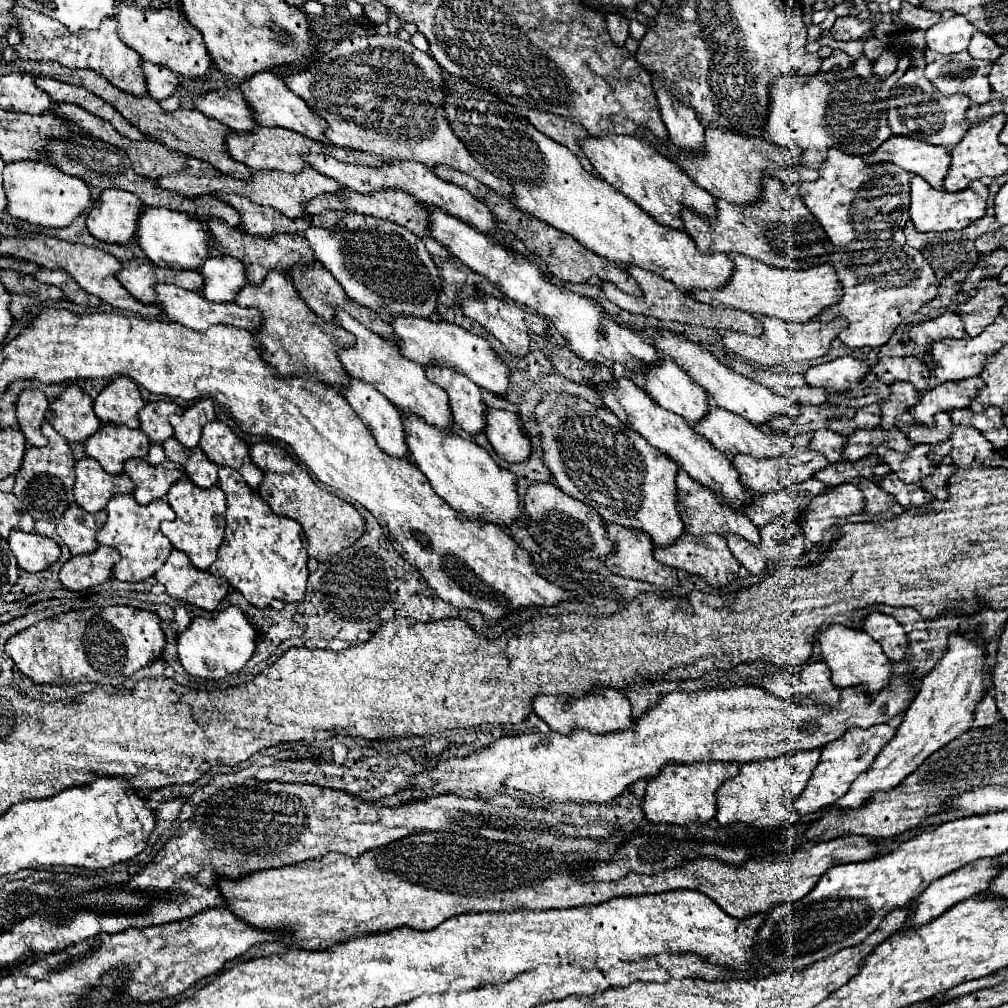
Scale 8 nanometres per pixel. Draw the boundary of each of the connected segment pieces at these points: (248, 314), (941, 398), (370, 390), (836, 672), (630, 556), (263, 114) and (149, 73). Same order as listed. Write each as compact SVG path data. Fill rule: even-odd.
M167 283L155 285L155 295L157 295L157 305L161 307L163 315L169 321L181 323L181 325L185 325L193 331L207 331L209 327L213 327L217 323L229 323L229 325L235 325L235 327L255 331L255 329L259 329L259 323L261 323L261 313L255 307L239 307L235 303L215 303L215 301L209 301L209 299L201 297L195 291L181 289L177 285L167 285Z
M979 375L967 377L961 381L947 381L929 391L925 391L917 405L909 409L917 423L933 425L933 415L939 411L951 411L955 407L969 407L971 399L983 387L983 379Z
M351 379L349 387L341 389L341 393L347 397L347 403L353 407L385 453L393 457L409 455L401 413L385 395L361 379Z
M829 625L825 631L817 635L817 641L821 647L821 657L831 669L831 681L835 687L863 685L867 693L875 695L893 675L891 661L883 653L881 645L861 629L851 629L845 625Z
M605 523L607 529L607 537L613 543L613 551L611 555L605 557L605 565L609 567L609 571L623 575L623 577L631 577L631 579L641 579L641 581L649 581L655 587L659 587L661 591L671 591L673 587L677 587L679 579L677 579L677 569L659 563L653 557L653 541L647 533L631 529L631 527L623 527L617 523Z
M261 71L261 73L255 73L253 77L241 81L239 89L241 89L245 101L249 103L249 109L253 113L253 117L255 117L257 127L293 129L297 133L303 133L309 139L325 143L325 121L321 121L321 117L317 117L305 105L305 101L301 101L301 97L297 97L293 91L289 91L285 87L285 83L281 81L281 77L273 75L271 71Z
M143 61L141 67L143 67L143 73L145 73L147 91L153 99L161 101L161 99L167 99L171 93L175 93L179 79L173 71L169 71L167 67L155 65L155 63L147 63L147 61Z

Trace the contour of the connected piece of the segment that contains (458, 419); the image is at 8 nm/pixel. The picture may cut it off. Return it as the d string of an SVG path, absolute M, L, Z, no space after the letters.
M429 365L427 377L429 381L447 391L455 429L465 431L469 435L483 431L485 403L481 397L481 389L469 377L465 377L455 369L439 365Z

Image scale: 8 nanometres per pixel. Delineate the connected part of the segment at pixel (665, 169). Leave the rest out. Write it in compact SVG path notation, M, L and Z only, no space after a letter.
M587 135L579 143L585 157L595 167L595 171L607 183L611 183L621 193L625 193L631 201L635 201L661 225L683 229L681 207L691 207L699 215L715 217L715 199L705 189L699 189L683 169L679 169L673 161L663 157L645 139L631 135L603 135L603 137Z

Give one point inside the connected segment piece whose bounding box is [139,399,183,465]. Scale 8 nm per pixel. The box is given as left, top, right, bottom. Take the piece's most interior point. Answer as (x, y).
(154, 417)

